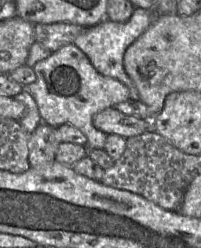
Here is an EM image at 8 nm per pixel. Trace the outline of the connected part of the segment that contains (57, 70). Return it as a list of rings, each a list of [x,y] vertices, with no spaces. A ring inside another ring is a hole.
[[[73,43],[39,61],[33,66],[37,79],[25,87],[35,99],[42,123],[53,127],[70,124],[87,138],[86,146],[104,149],[107,134],[92,124],[93,116],[110,107],[129,100],[129,89],[119,80],[98,73],[89,58]]]

